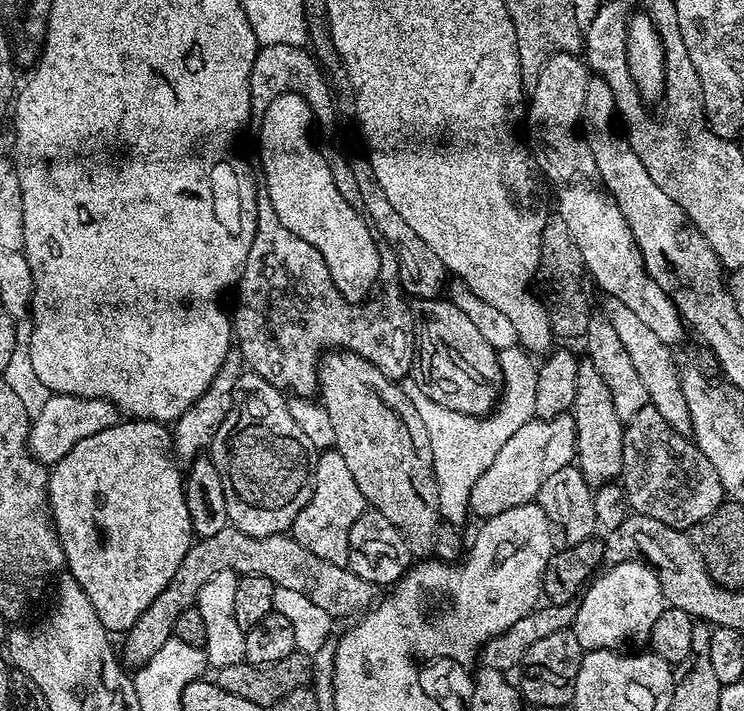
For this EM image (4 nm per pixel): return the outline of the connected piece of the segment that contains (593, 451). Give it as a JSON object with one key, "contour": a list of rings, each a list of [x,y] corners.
{"contour":[[[591,359],[580,360],[578,366],[578,382],[574,390],[574,402],[570,414],[576,427],[575,463],[593,486],[611,484],[621,475],[623,470],[623,434],[625,421],[618,418],[618,410],[614,406],[614,397],[610,394],[610,386],[606,386],[602,374],[592,365]]]}

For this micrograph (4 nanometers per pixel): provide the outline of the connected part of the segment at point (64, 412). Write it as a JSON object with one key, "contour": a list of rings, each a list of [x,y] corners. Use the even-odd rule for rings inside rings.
{"contour":[[[70,394],[49,395],[46,406],[34,413],[28,429],[28,451],[35,460],[45,466],[59,462],[82,438],[90,438],[90,434],[98,434],[98,430],[106,430],[118,423],[118,410],[109,400],[94,396],[71,396]]]}

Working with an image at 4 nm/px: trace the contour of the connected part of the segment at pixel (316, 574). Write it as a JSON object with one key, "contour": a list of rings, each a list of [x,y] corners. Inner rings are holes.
{"contour":[[[229,526],[218,530],[218,534],[201,536],[193,543],[192,549],[186,554],[186,558],[182,558],[182,563],[178,565],[178,570],[174,570],[174,578],[170,578],[170,582],[166,582],[166,588],[162,590],[162,594],[158,594],[158,598],[154,598],[154,602],[150,602],[150,606],[146,606],[146,610],[142,610],[142,618],[138,618],[138,622],[134,622],[134,626],[123,633],[123,663],[128,666],[139,666],[150,658],[154,658],[154,654],[158,654],[158,650],[162,648],[165,642],[173,639],[174,622],[178,622],[178,614],[182,614],[182,610],[190,610],[194,607],[198,598],[198,590],[202,590],[202,586],[214,574],[218,574],[218,570],[230,570],[240,576],[270,578],[270,582],[276,587],[286,587],[304,594],[314,604],[322,607],[331,618],[352,615],[355,617],[357,614],[363,614],[378,600],[378,595],[376,596],[377,585],[366,582],[366,578],[358,578],[358,574],[354,574],[343,564],[331,564],[326,562],[326,558],[318,558],[318,554],[310,554],[310,550],[306,550],[306,546],[299,544],[291,534],[251,536],[242,530]]]}

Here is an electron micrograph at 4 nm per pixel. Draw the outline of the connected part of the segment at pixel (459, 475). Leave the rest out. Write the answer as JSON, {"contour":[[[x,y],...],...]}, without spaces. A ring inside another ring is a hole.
{"contour":[[[519,346],[499,349],[498,359],[500,368],[504,371],[504,391],[498,407],[487,416],[467,416],[434,402],[415,379],[405,379],[402,384],[406,398],[414,402],[414,410],[422,414],[426,434],[430,434],[441,517],[447,523],[457,526],[463,525],[463,520],[470,516],[470,494],[474,490],[474,484],[478,482],[478,478],[482,478],[482,474],[486,474],[486,469],[490,462],[494,462],[498,450],[502,450],[503,444],[536,416],[534,394],[537,365],[528,361],[531,360],[529,353]]]}

